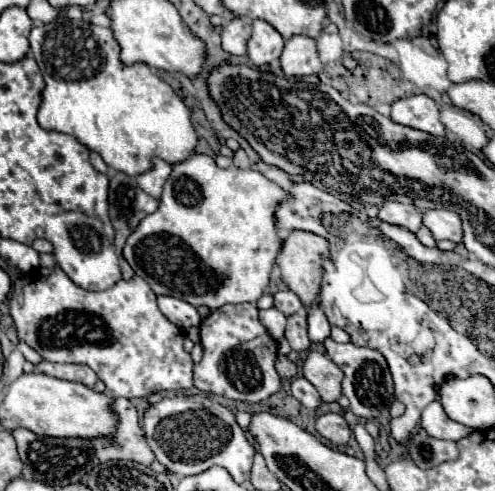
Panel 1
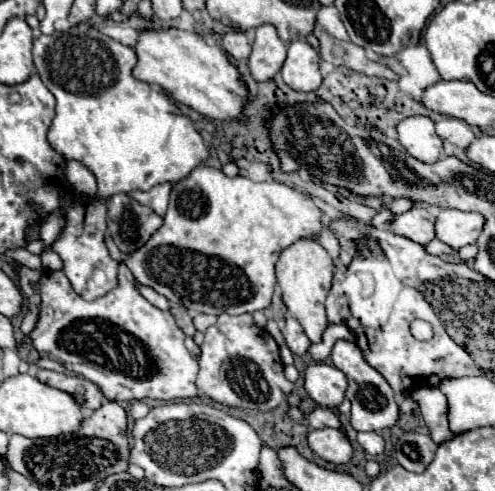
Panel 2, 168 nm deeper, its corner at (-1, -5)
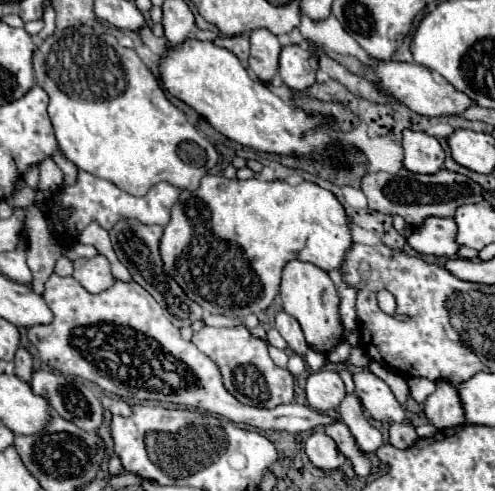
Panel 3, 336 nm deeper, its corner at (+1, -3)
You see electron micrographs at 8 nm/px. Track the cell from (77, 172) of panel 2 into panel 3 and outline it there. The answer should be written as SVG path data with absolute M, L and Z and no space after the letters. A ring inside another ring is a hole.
M56 148L54 152L52 152L52 160L58 164L58 168L64 172L64 182L66 184L72 184L72 182L76 182L76 166L60 152L60 148Z

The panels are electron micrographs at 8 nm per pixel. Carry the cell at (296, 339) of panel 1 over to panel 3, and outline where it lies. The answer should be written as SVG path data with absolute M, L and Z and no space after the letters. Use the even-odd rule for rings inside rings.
M278 312L278 314L276 314L276 330L282 334L282 338L288 342L288 346L290 346L296 354L304 356L304 352L308 350L308 344L306 344L306 340L304 340L302 328L300 328L300 324L298 324L296 318L288 316L286 312Z

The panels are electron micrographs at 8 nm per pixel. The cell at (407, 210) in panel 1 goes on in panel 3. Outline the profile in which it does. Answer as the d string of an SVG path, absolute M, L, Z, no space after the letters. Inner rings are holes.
M426 218L406 242L422 256L454 258L460 250L456 242L456 222L452 218Z

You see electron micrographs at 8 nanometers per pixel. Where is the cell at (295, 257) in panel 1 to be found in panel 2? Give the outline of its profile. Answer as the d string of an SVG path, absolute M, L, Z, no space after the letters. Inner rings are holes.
M312 238L298 240L280 254L280 260L276 262L276 278L282 288L284 304L288 306L292 316L302 324L308 338L312 342L318 342L322 338L324 328L328 326L328 320L324 314L324 300L326 300L326 296L330 292L330 284L332 284L330 254Z

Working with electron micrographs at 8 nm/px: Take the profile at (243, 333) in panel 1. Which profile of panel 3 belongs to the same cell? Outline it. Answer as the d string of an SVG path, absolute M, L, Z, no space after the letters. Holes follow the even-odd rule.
M204 326L200 332L192 336L192 342L198 346L198 350L202 350L218 364L218 368L222 370L226 390L242 404L258 408L276 408L280 404L290 404L294 400L294 376L288 370L278 368L268 356L266 344L250 336L250 332L244 326L242 328Z

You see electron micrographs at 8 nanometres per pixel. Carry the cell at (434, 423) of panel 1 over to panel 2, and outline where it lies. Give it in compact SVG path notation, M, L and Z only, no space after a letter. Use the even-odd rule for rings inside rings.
M422 386L414 392L410 392L410 396L418 402L422 418L430 430L430 438L436 444L442 444L444 440L452 440L454 432L448 428L448 404L446 404L446 396L432 386Z

